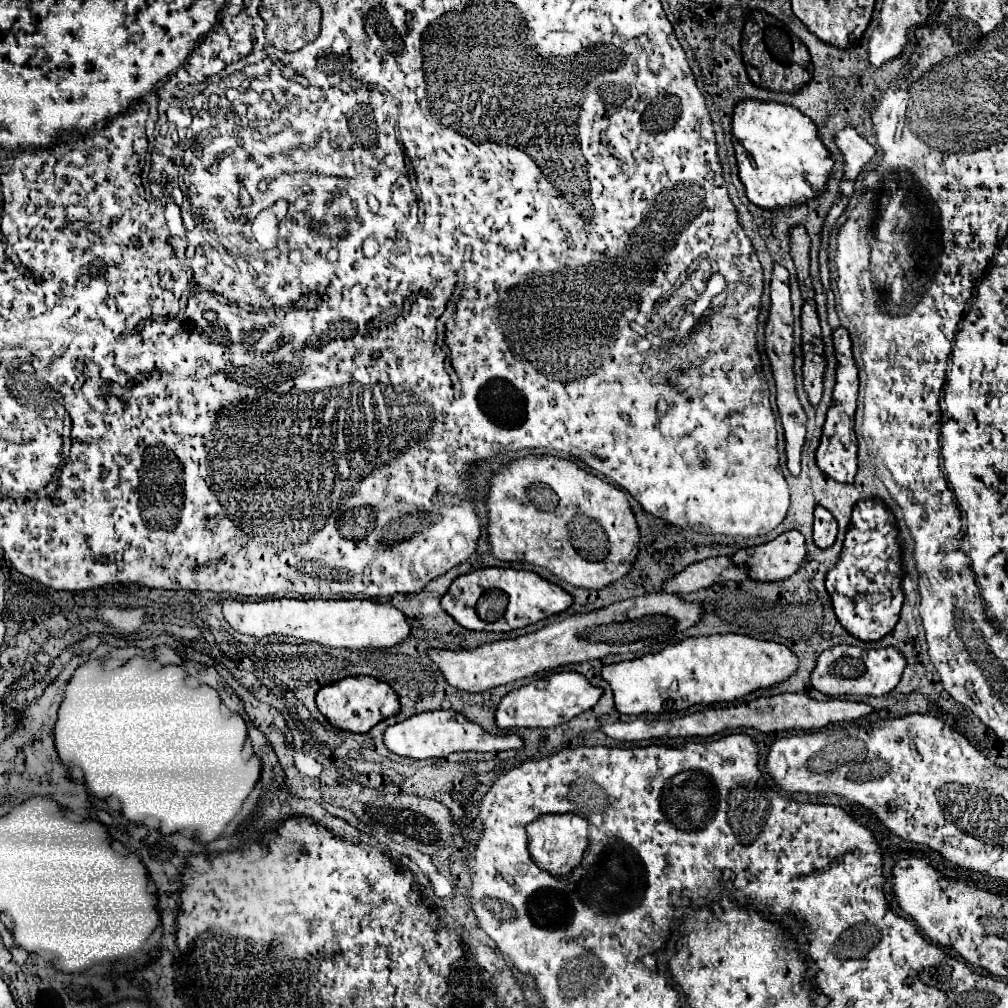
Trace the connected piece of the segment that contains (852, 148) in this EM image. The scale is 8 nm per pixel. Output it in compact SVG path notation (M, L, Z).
M852 126L836 134L836 144L846 160L844 166L846 180L856 180L860 170L876 156L876 148L864 136L860 136Z

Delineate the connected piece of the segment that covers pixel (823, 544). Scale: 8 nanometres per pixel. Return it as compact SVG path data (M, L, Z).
M822 506L816 508L814 512L814 542L818 548L830 548L836 540L838 534L838 524L836 518Z

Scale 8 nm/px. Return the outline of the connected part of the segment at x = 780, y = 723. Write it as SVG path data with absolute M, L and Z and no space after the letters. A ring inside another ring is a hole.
M776 694L770 698L756 698L746 704L738 704L732 708L706 708L696 714L688 714L667 720L654 719L634 720L634 722L616 722L616 724L606 724L600 730L622 742L638 742L638 740L648 740L648 738L660 738L660 736L712 736L724 730L736 730L736 728L754 728L764 734L768 732L782 732L782 730L820 730L830 724L838 722L856 722L868 714L872 714L874 708L864 702L848 702L848 700L812 700L810 696L800 696L800 694Z

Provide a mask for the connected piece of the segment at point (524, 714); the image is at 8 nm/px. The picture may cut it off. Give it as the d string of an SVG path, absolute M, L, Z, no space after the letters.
M556 672L538 682L530 682L518 690L512 690L502 698L496 710L498 728L552 728L580 712L590 710L602 696L600 686L592 686L586 676L578 672Z

